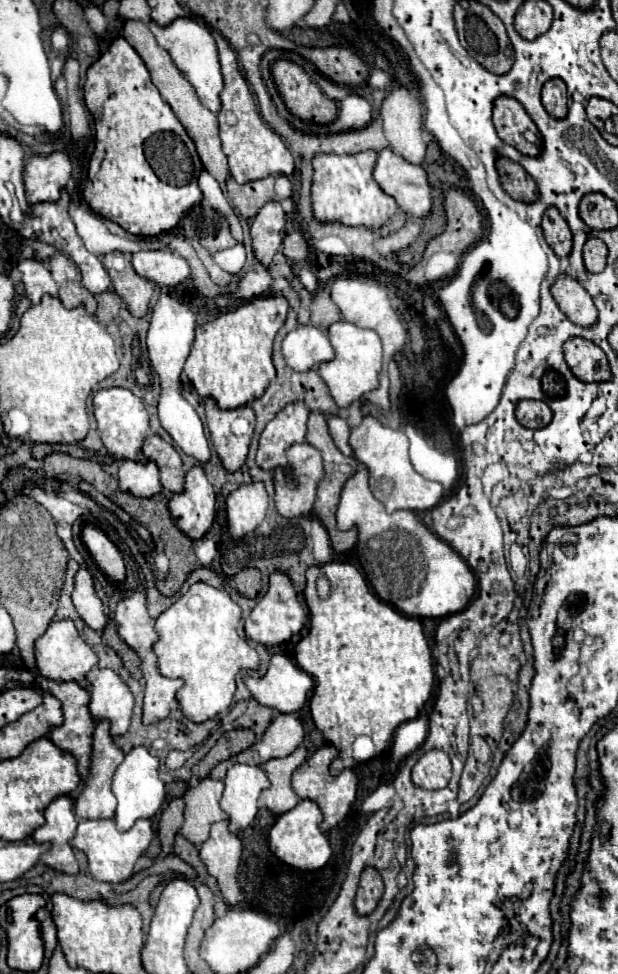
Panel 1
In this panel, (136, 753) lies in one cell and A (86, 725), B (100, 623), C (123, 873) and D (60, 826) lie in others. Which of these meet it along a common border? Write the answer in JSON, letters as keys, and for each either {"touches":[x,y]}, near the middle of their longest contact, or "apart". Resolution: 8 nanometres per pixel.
{"A":"apart","B":"apart","C":{"touches":[130,827]},"D":"apart"}

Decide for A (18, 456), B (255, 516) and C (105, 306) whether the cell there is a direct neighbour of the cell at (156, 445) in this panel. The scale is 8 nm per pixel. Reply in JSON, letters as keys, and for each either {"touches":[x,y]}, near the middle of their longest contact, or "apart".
{"A":"apart","B":"apart","C":"apart"}

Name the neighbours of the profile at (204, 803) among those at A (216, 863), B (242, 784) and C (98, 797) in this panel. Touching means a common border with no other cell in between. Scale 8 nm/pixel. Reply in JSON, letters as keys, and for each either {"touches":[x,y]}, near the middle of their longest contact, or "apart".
{"A":{"touches":[210,830]},"B":{"touches":[220,799]},"C":"apart"}

